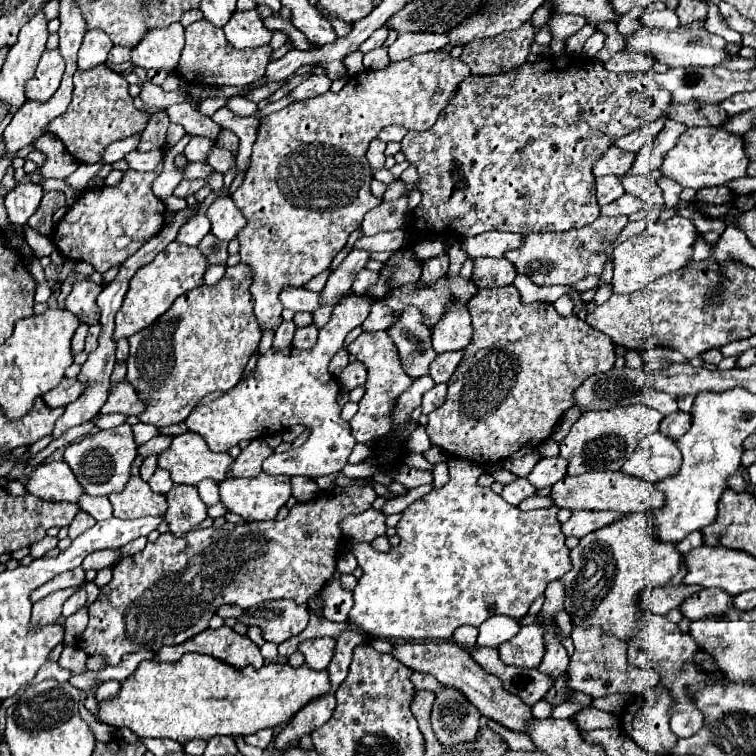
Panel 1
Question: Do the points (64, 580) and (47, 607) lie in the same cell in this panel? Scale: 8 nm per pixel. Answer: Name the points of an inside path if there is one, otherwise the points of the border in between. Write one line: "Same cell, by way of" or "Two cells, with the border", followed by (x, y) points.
Two cells, with the border (33, 603), (39, 602), (52, 592), (77, 587)

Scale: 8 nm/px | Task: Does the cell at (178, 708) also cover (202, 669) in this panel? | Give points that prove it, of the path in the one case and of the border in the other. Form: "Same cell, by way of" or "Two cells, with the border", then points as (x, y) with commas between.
Same cell, by way of (188, 685)

